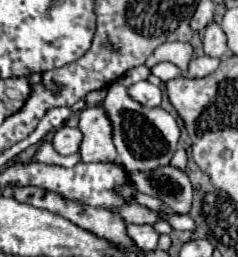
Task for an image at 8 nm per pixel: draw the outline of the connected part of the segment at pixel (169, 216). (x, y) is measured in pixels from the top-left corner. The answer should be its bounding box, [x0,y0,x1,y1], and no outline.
[158,211,194,231]

